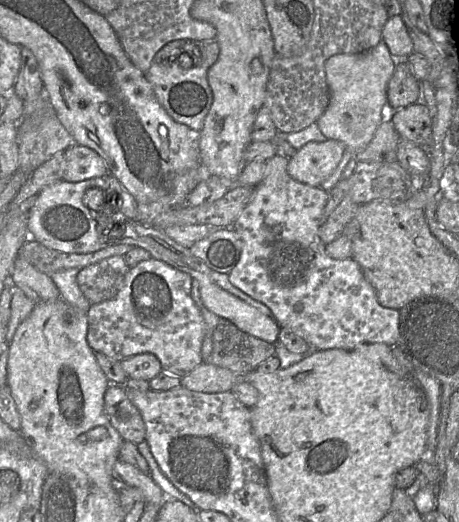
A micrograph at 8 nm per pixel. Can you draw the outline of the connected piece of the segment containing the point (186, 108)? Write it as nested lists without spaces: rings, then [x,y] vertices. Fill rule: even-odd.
[[[174,40],[164,45],[144,73],[159,104],[171,118],[192,130],[200,131],[213,101],[207,79],[208,69],[216,62],[219,45],[214,40]]]

